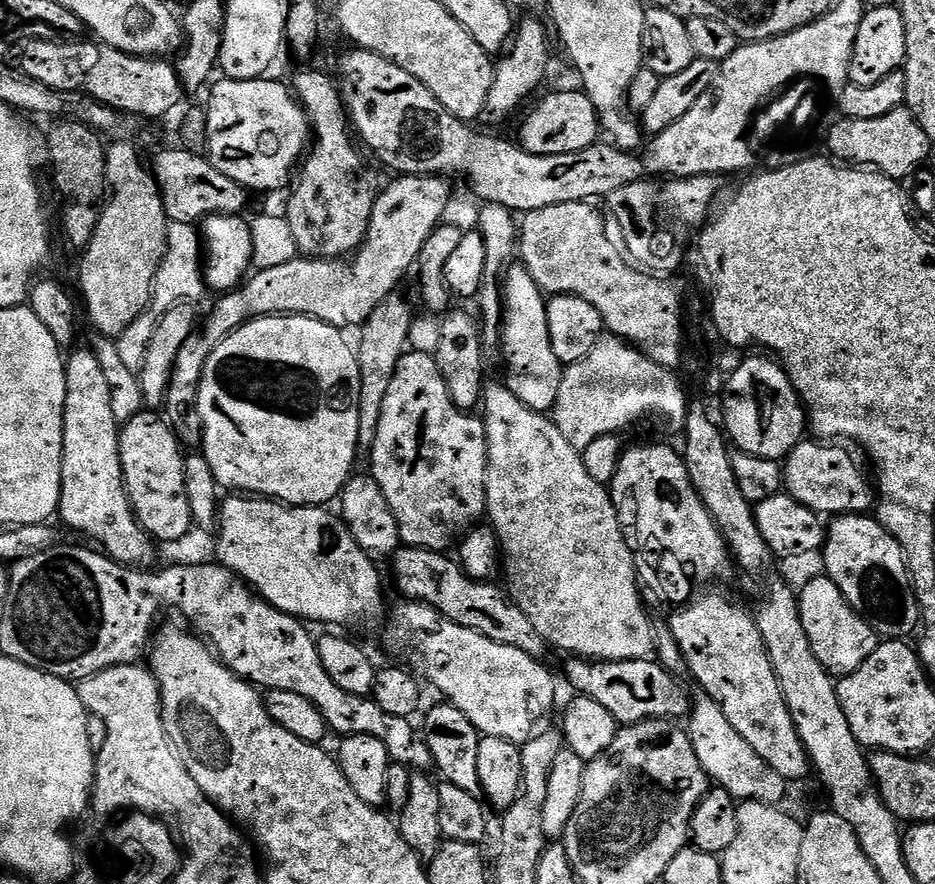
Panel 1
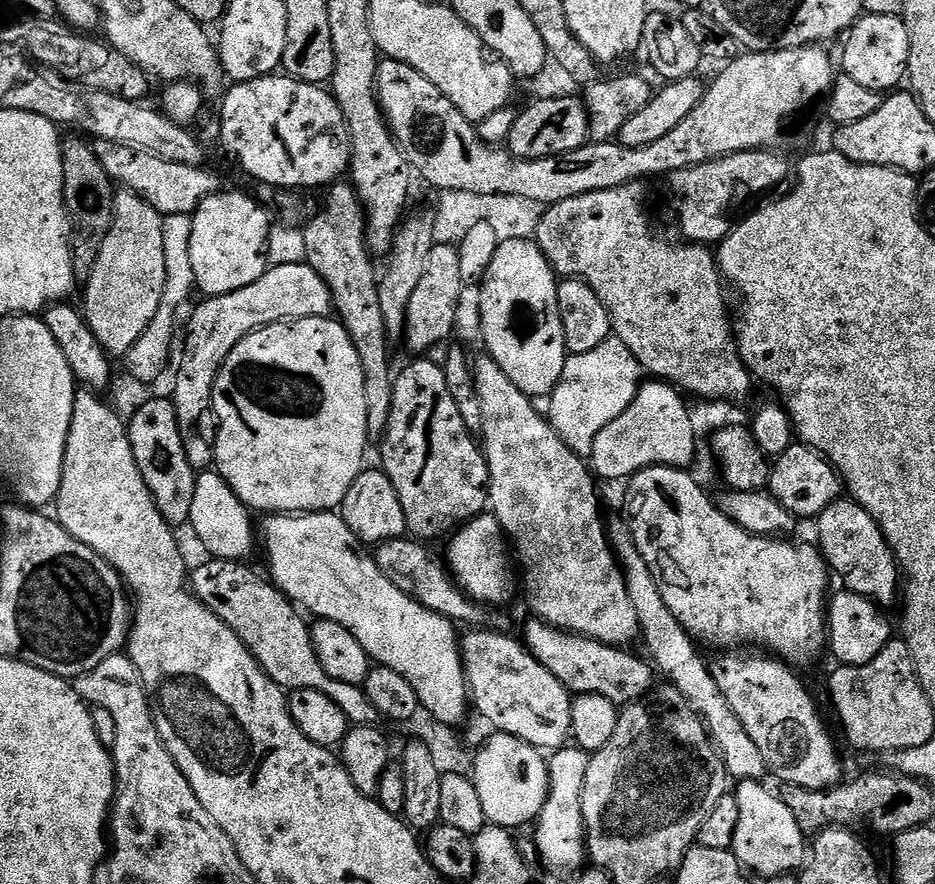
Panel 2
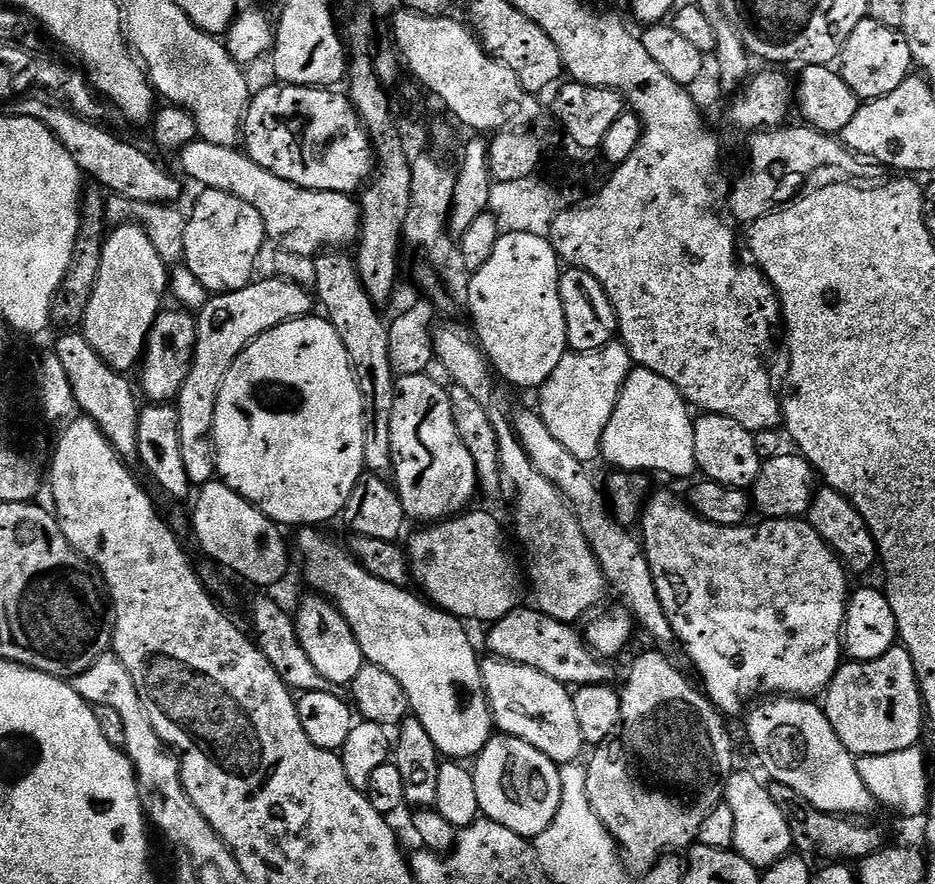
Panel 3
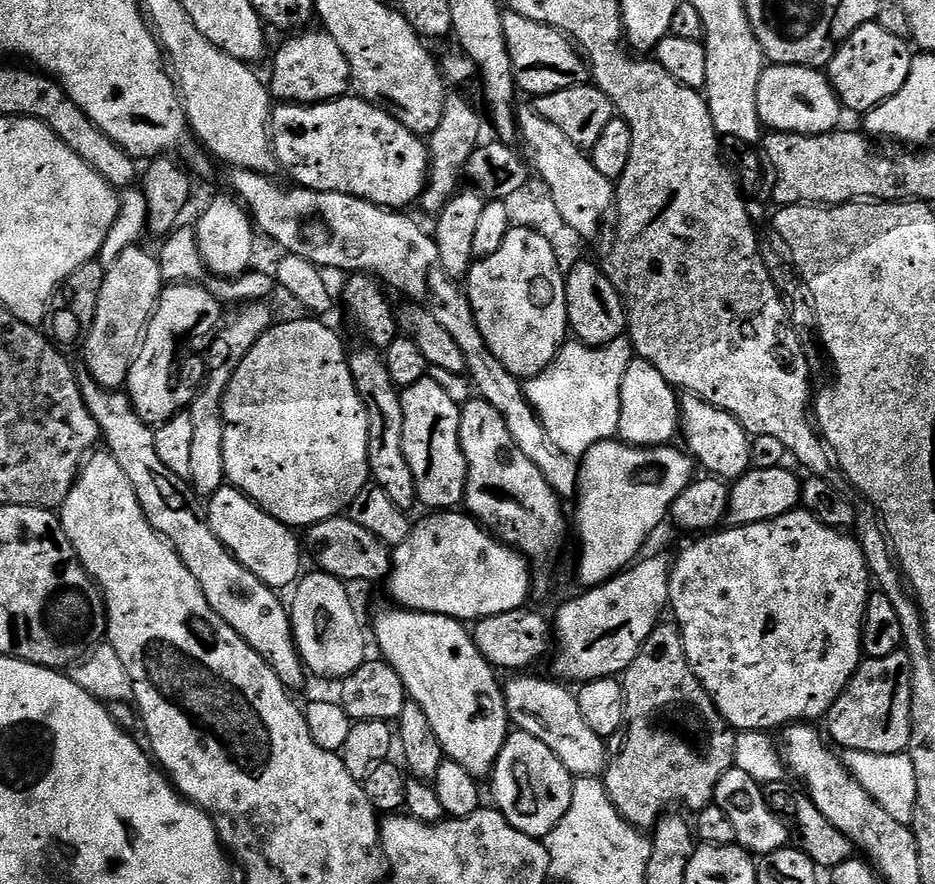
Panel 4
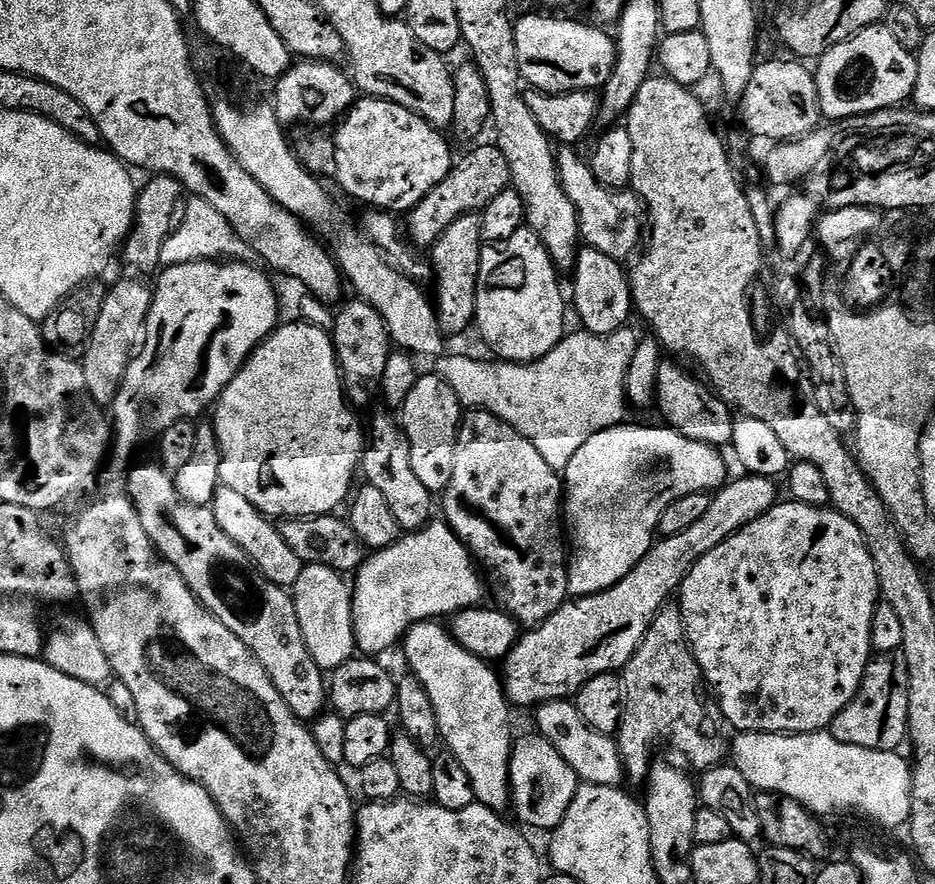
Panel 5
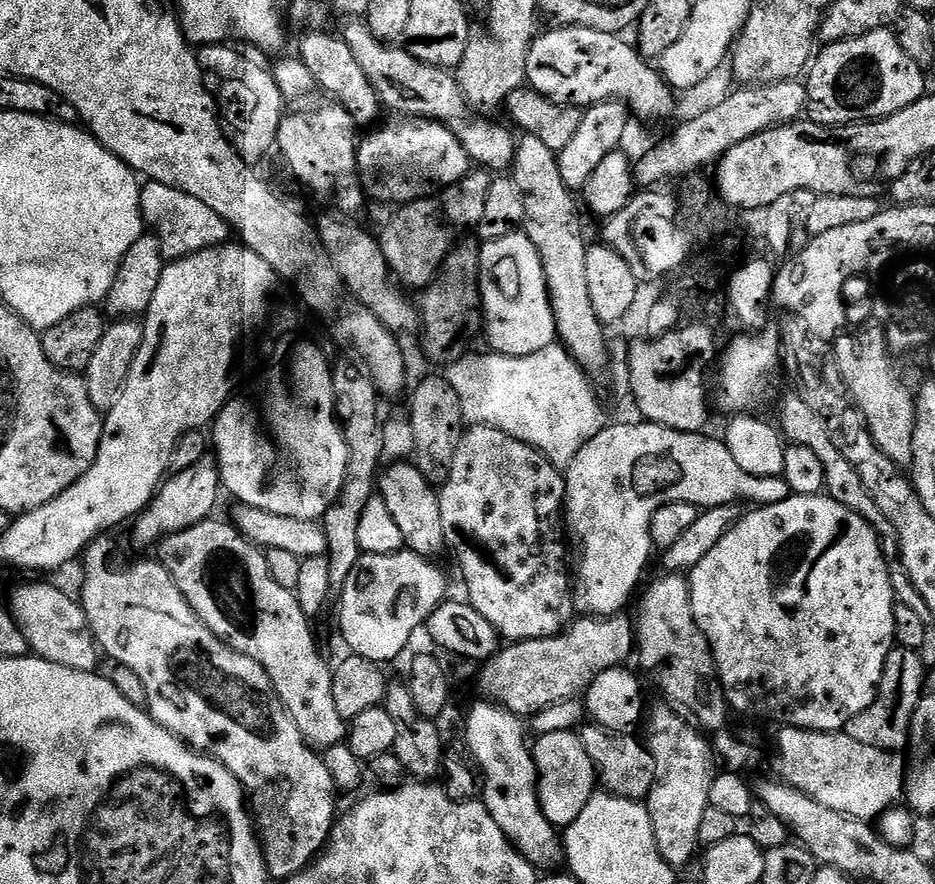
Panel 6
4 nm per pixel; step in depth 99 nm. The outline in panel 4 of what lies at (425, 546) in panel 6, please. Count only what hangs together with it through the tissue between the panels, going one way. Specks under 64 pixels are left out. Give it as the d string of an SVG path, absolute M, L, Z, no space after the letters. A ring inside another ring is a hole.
M371 346L363 347L348 352L348 365L354 378L354 386L358 390L358 398L362 398L362 406L366 406L370 480L386 490L386 495L390 497L390 502L394 502L394 506L408 510L411 509L411 504L417 503L417 499L414 476L410 474L410 466L406 462L402 446L401 389L390 378L390 370L386 370L383 355Z

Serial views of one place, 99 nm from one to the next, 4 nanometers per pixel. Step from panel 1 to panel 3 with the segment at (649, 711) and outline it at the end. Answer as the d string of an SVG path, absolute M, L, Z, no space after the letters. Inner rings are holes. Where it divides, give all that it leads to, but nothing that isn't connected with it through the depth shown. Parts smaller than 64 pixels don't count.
M517 606L510 614L495 621L488 632L488 648L498 660L509 660L515 664L525 664L534 670L542 670L554 682L565 686L581 684L608 684L612 668L607 659L596 655L588 646L587 639L575 631L573 625L550 618L550 614L535 606Z

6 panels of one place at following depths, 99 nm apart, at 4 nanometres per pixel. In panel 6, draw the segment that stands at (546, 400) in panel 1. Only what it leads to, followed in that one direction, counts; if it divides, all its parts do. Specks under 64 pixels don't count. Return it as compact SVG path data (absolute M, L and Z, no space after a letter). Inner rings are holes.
M523 231L480 244L480 306L482 332L488 335L487 347L501 356L538 354L538 350L557 343L542 258L538 258L534 242Z

